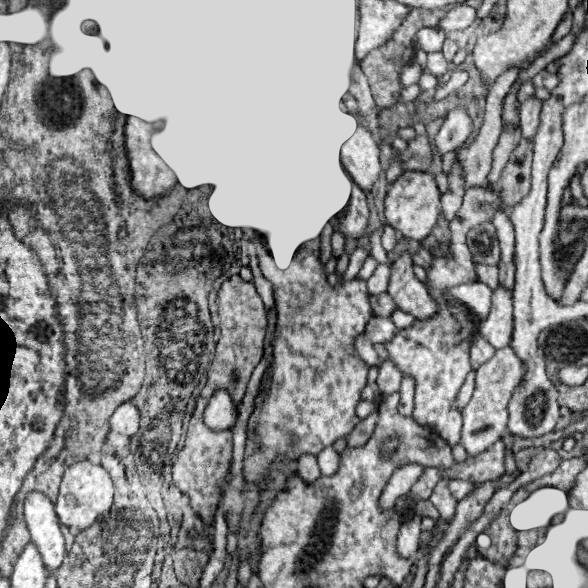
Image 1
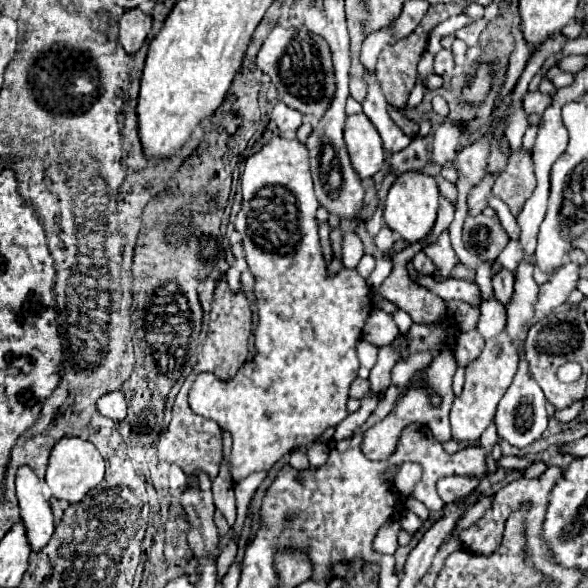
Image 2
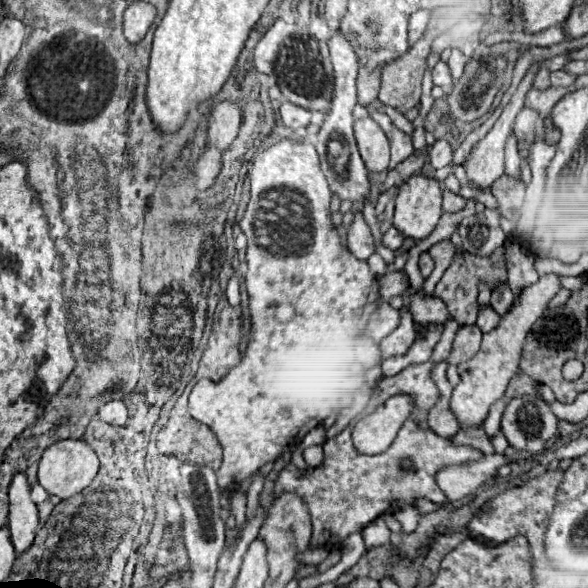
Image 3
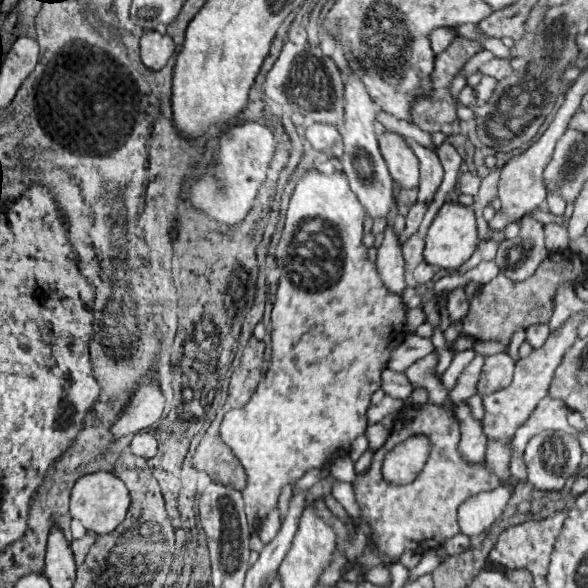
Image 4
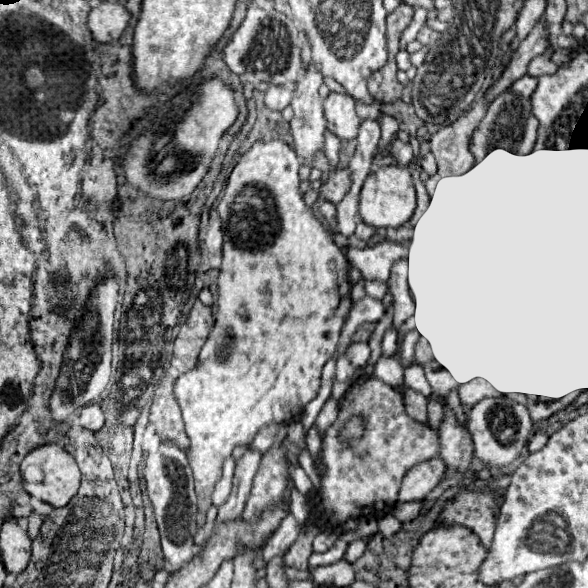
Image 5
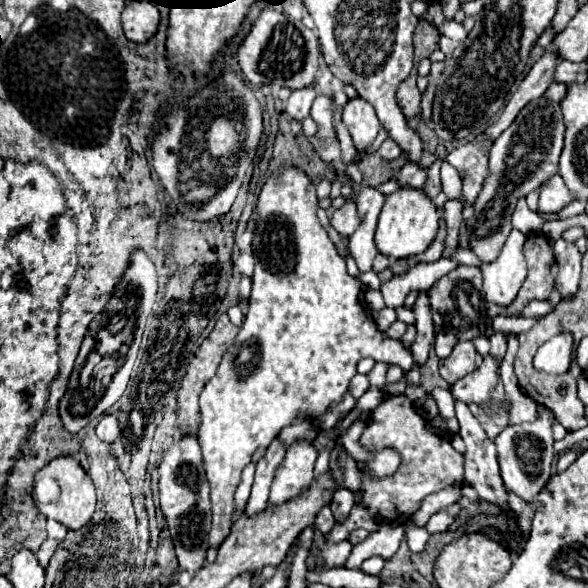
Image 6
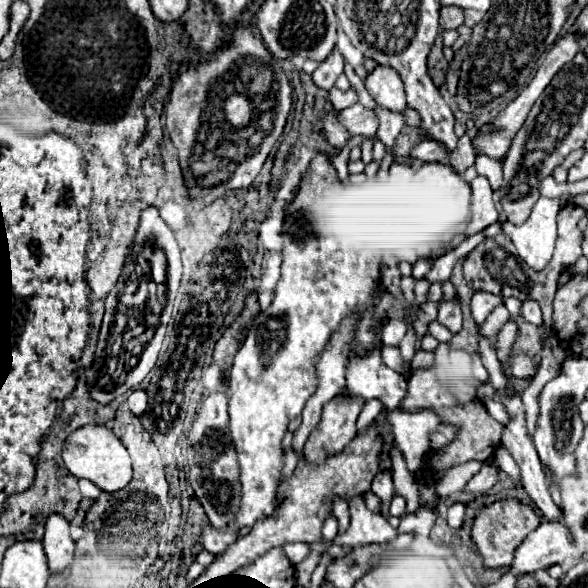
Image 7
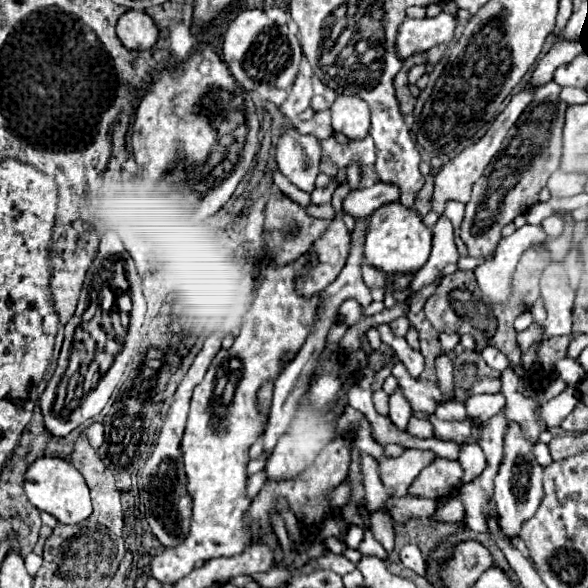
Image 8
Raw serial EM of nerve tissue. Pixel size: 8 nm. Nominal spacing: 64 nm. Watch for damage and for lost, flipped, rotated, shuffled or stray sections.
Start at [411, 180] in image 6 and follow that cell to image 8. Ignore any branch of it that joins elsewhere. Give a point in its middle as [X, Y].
[361, 205]

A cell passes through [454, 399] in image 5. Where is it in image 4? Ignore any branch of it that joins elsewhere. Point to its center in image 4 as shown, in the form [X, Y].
[518, 469]

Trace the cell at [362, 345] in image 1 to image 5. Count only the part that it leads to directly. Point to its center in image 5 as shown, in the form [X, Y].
[360, 355]

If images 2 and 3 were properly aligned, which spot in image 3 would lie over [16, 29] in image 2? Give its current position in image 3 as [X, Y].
[23, 27]

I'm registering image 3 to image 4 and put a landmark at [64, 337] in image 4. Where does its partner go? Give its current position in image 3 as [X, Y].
[37, 311]

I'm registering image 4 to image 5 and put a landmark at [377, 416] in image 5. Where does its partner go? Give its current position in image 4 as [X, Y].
[431, 448]

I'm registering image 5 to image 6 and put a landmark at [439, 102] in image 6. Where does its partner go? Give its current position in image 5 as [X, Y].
[416, 93]

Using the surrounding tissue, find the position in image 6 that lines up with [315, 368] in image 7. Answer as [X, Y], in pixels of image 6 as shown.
[284, 396]

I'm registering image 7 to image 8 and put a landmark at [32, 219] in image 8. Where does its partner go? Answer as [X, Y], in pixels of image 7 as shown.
[68, 192]

